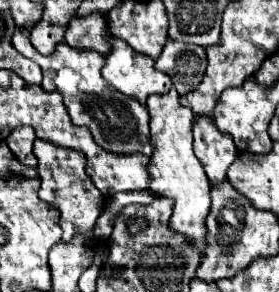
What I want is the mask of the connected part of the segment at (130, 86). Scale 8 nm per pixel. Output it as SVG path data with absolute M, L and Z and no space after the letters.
M111 38L111 52L105 56L103 78L121 94L145 104L151 94L165 94L171 88L169 76L153 68L153 58L133 52L121 38Z

